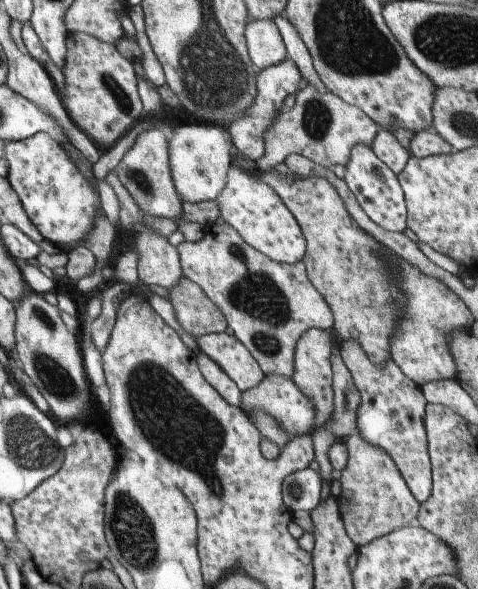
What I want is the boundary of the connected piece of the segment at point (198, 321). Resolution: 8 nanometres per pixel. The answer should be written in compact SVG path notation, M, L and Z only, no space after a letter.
M182 275L167 290L179 328L195 340L203 335L217 334L226 329L222 312L204 295L193 281Z

